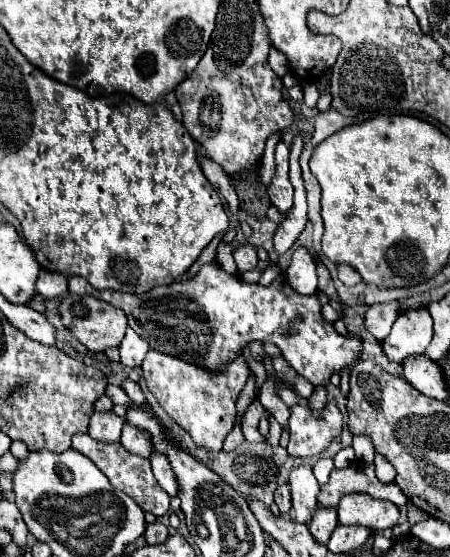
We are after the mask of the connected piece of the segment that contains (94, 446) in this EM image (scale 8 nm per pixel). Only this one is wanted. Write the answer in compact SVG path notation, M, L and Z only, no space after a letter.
M76 435L76 437L72 437L72 449L80 451L82 455L86 455L86 457L110 479L110 483L112 483L116 489L120 489L120 491L124 491L128 497L132 497L144 511L150 511L150 513L154 513L156 517L162 517L164 513L170 511L170 495L168 495L168 493L158 485L158 481L154 479L148 459L142 459L142 457L138 457L138 455L128 453L120 443L114 443L114 445L98 443L98 441L94 441L90 435Z

